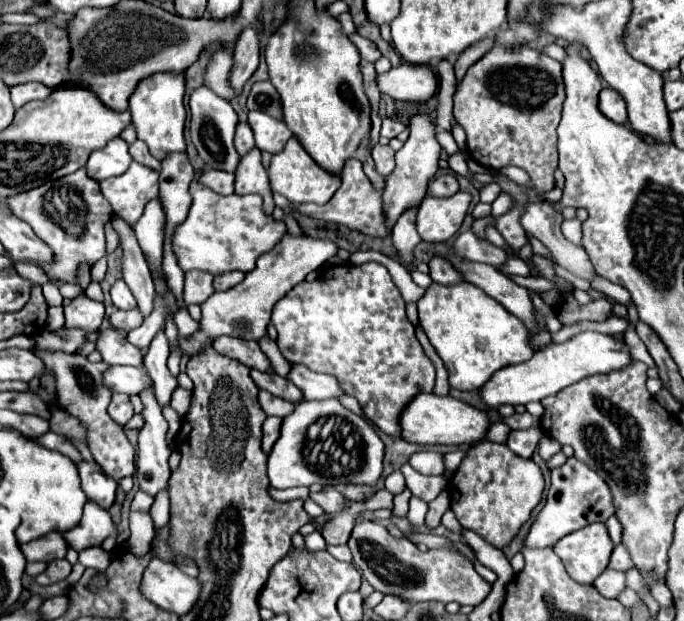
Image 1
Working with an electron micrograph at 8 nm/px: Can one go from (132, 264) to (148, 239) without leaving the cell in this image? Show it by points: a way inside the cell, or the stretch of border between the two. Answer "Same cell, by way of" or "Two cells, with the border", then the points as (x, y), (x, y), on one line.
Two cells, with the border (132, 225), (134, 235), (137, 237), (139, 246), (141, 247), (141, 250), (144, 252), (144, 257), (146, 257), (149, 266), (151, 266), (152, 268)

